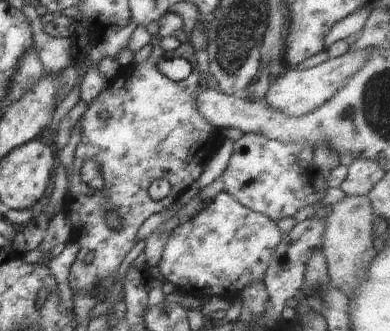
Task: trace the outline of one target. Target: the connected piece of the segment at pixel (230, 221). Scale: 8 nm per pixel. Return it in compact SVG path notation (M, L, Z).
M224 191L208 200L198 215L176 227L157 266L179 291L200 299L215 295L236 299L248 284L263 283L270 258L282 238L273 219L244 207Z

